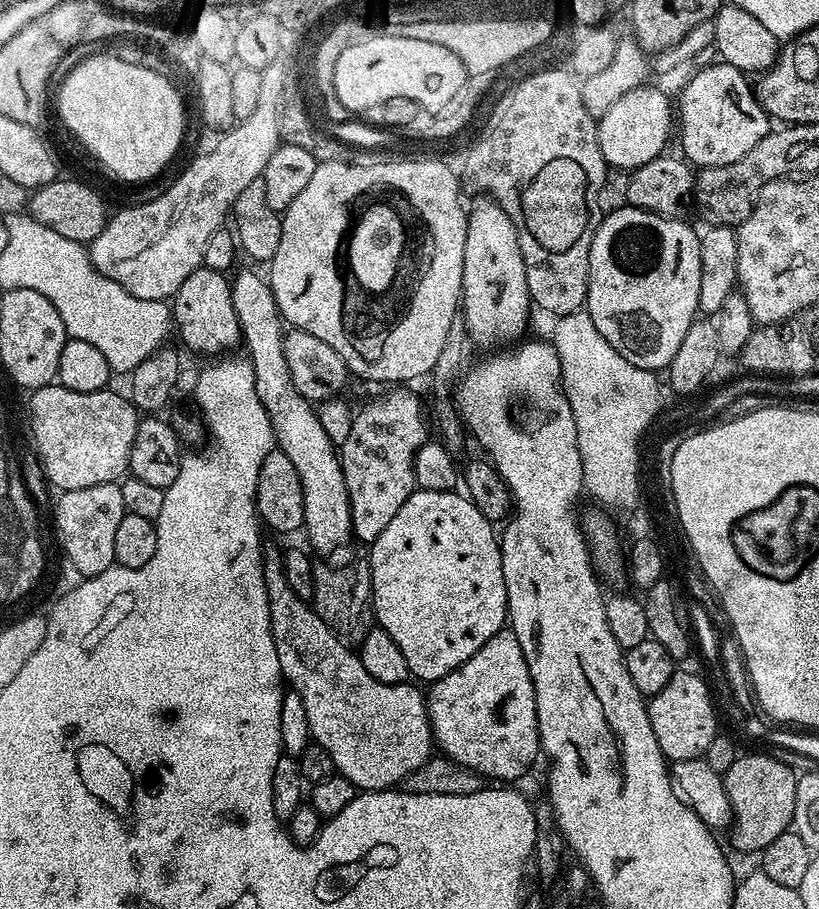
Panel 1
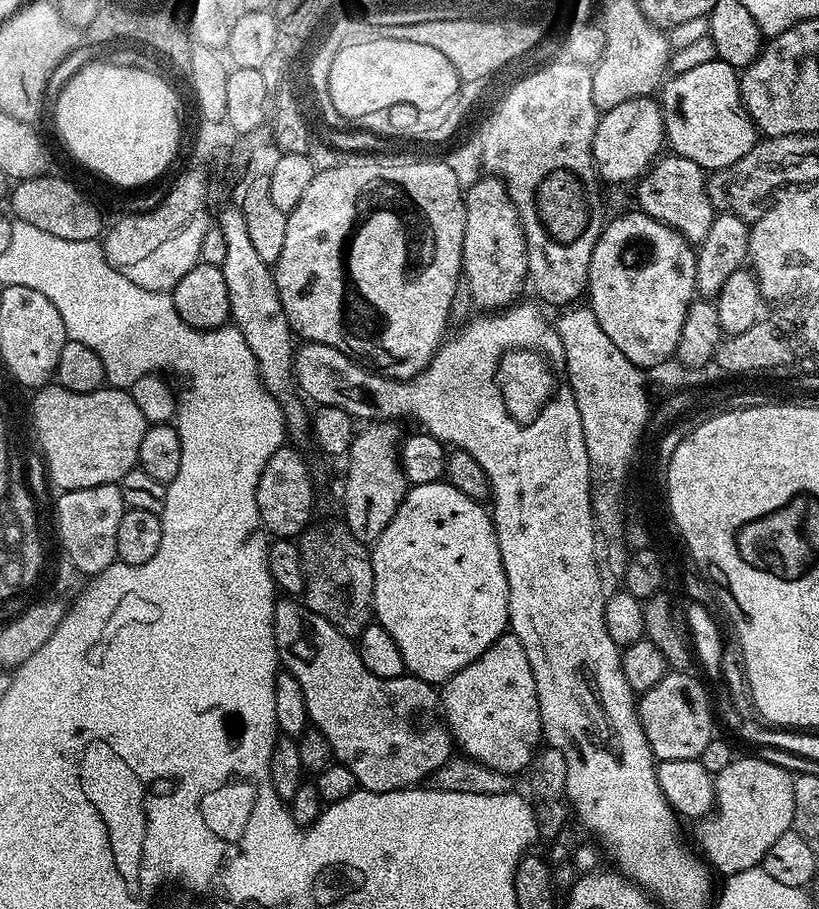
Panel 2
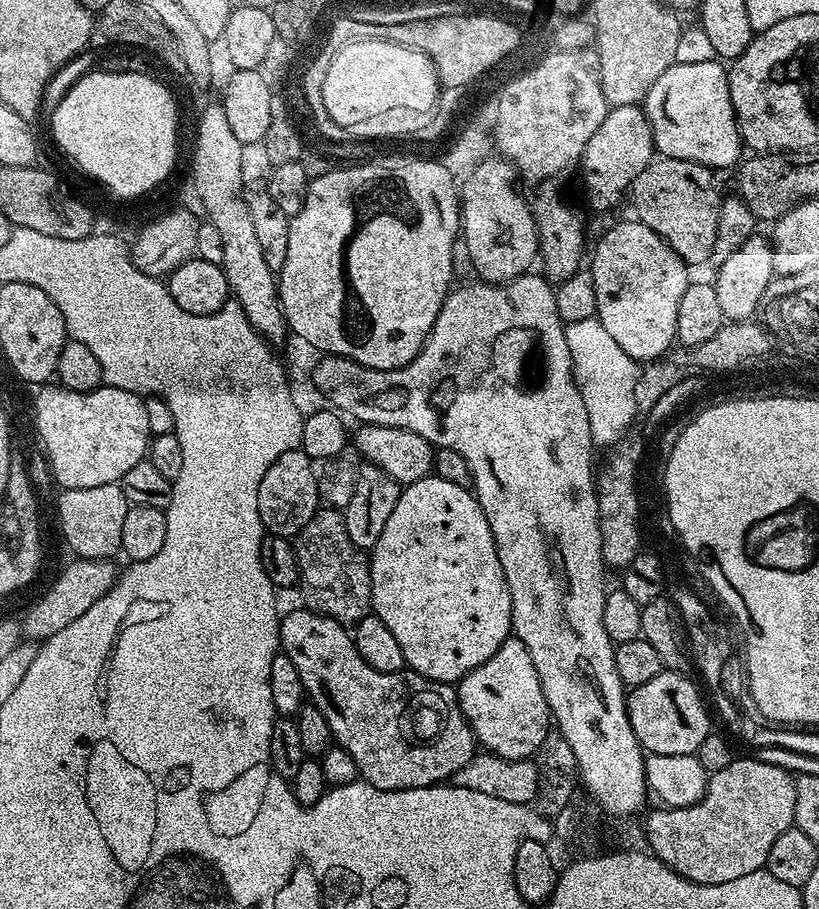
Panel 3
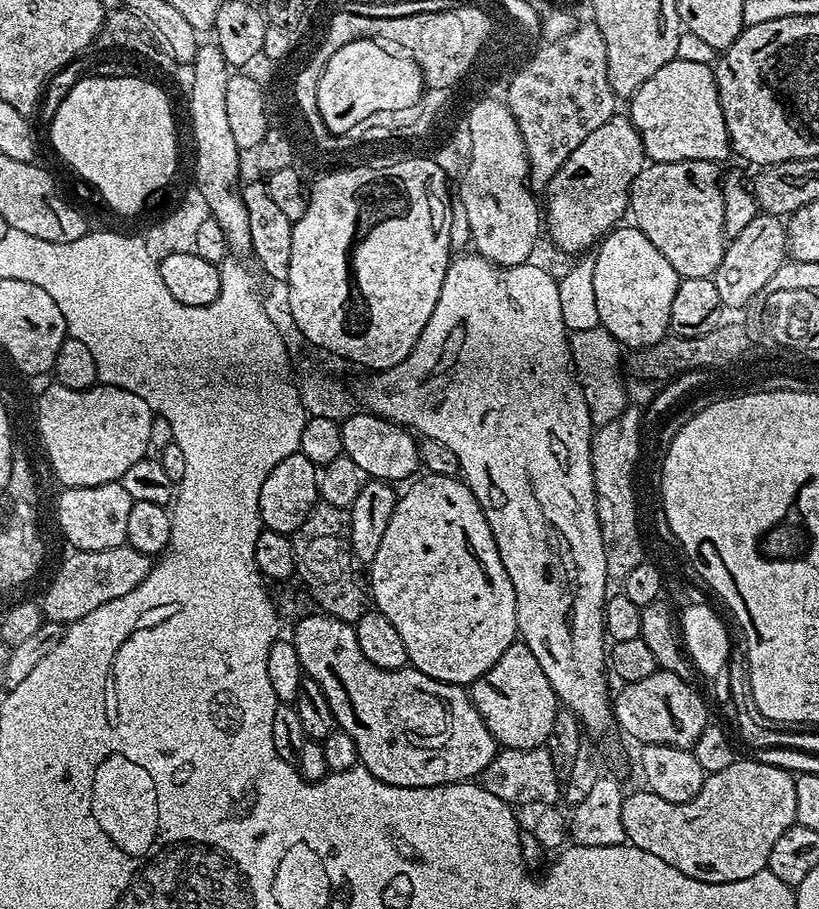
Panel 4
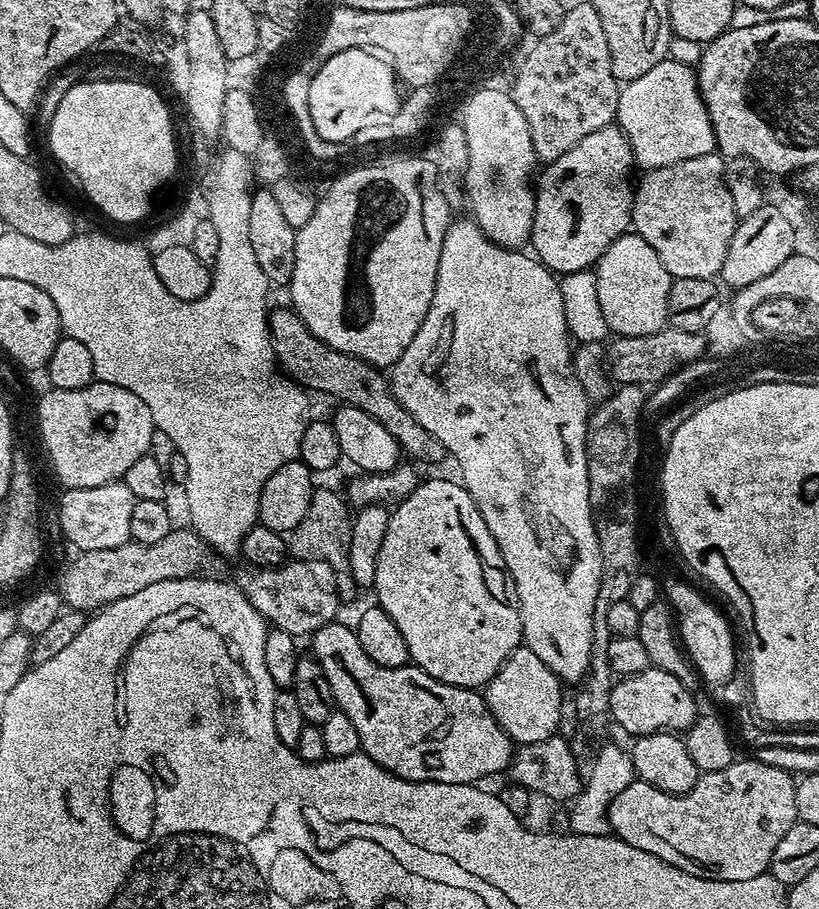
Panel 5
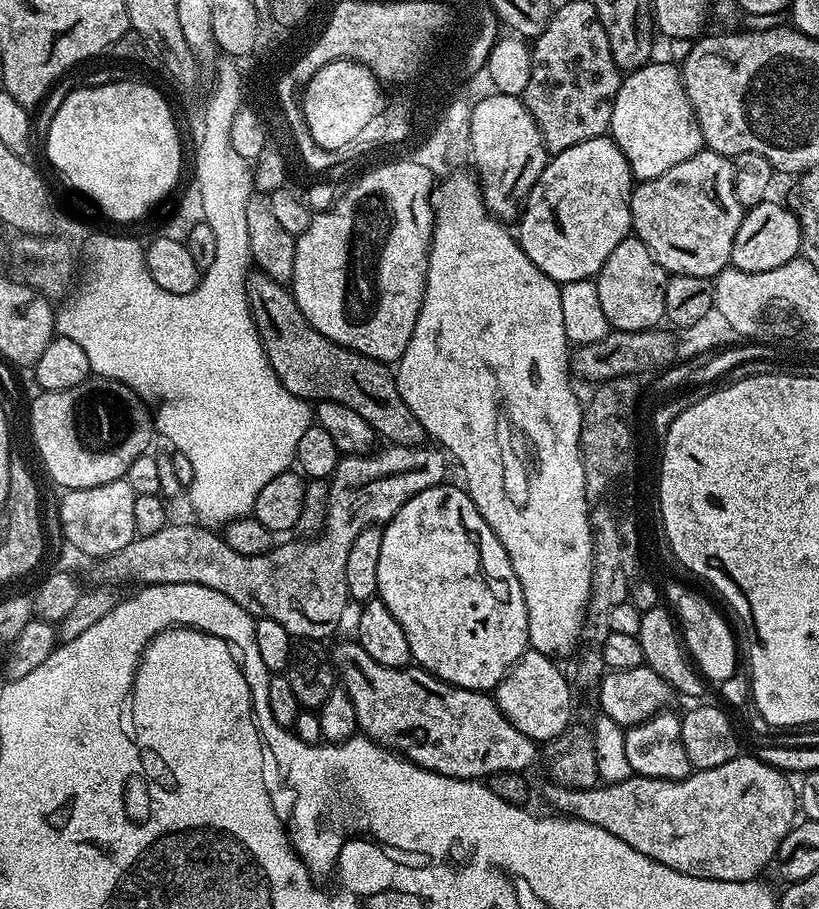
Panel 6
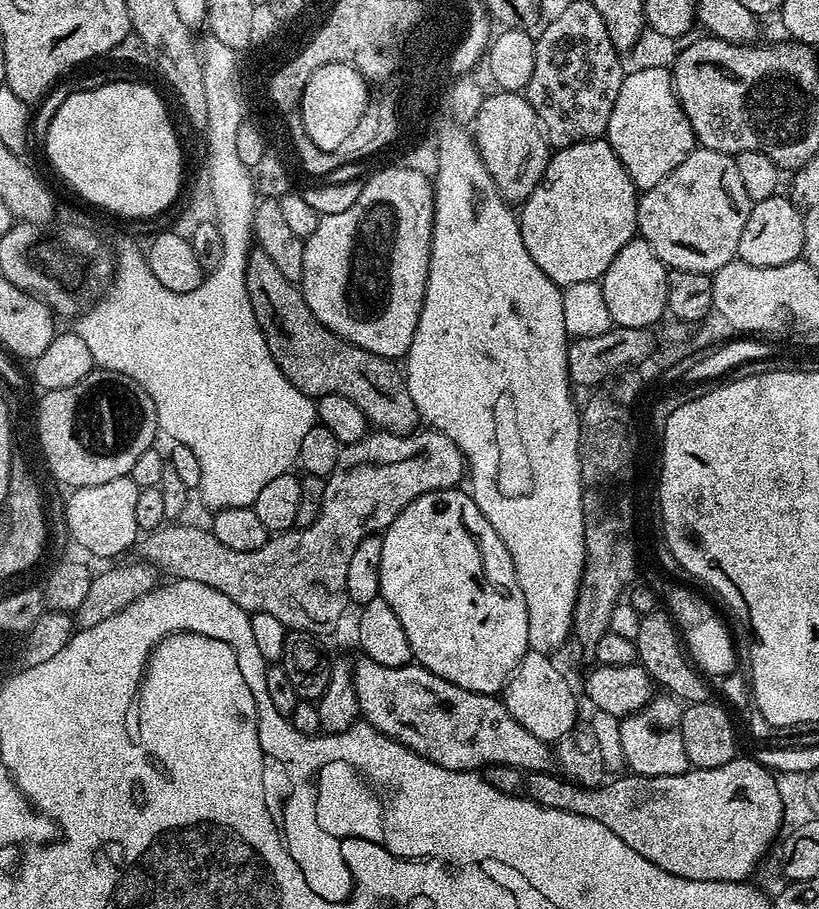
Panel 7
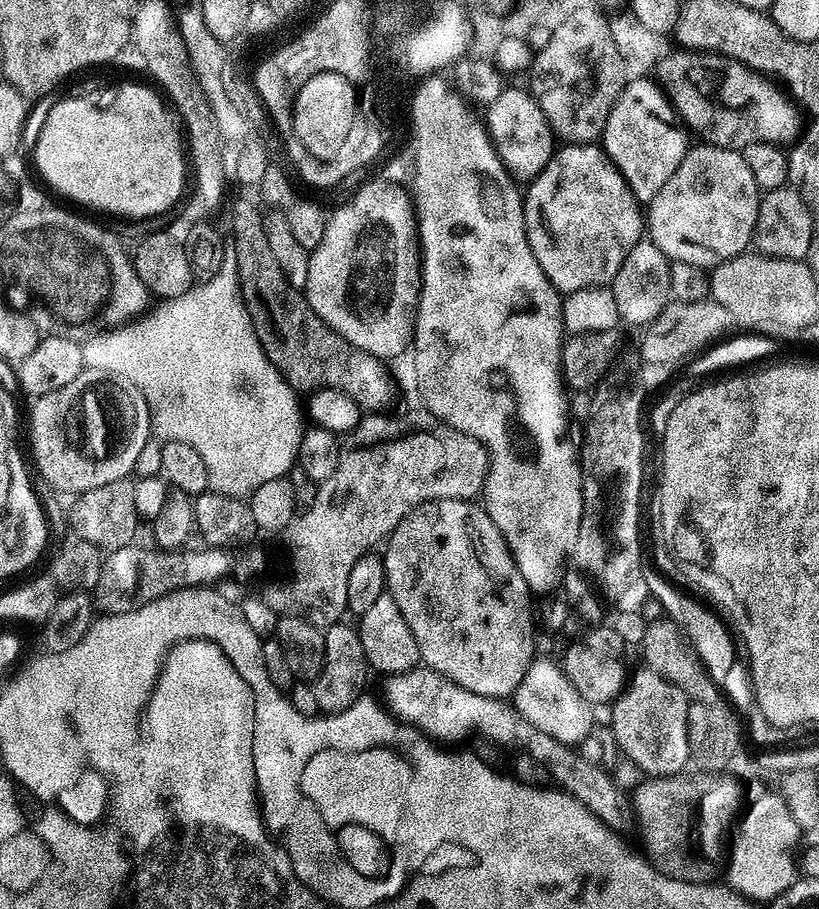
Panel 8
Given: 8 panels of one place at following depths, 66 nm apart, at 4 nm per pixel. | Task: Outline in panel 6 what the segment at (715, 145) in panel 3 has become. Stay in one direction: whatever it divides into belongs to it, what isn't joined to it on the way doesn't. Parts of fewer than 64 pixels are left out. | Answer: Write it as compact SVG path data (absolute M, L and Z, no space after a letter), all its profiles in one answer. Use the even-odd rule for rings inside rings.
M649 62L642 68L629 71L620 81L620 89L614 98L612 107L612 141L622 150L626 162L630 166L633 177L637 181L653 180L658 174L666 174L670 166L678 166L678 162L686 162L694 154L704 148L702 130L696 121L692 102L684 89L684 77L681 69L672 64L656 64Z

